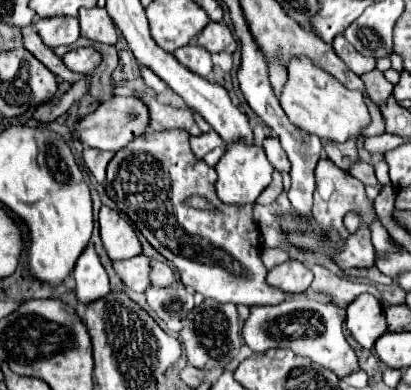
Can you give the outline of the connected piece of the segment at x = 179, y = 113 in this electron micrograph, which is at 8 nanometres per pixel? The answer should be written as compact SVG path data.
M136 94L138 98L142 98L148 108L150 108L150 130L172 130L172 128L180 128L186 126L190 136L198 136L202 134L200 128L196 126L194 118L192 118L192 110L190 108L172 108L166 104L160 104L156 98L148 96L148 94Z

